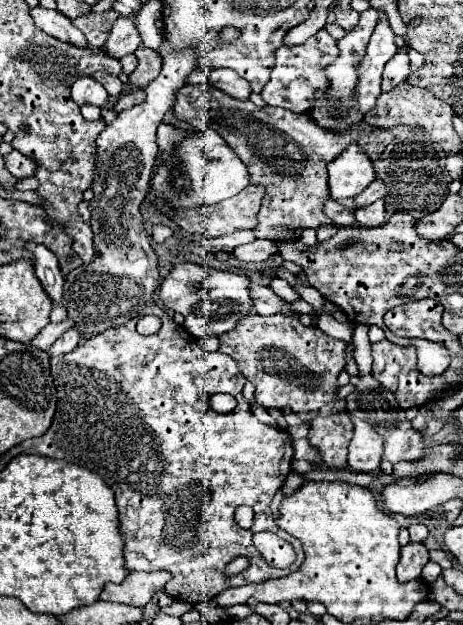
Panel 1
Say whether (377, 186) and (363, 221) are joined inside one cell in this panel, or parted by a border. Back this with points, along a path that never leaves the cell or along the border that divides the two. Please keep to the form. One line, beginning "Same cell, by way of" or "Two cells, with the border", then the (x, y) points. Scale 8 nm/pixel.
Two cells, with the border (355, 208), (367, 207), (368, 205), (374, 203), (374, 201), (383, 198)

